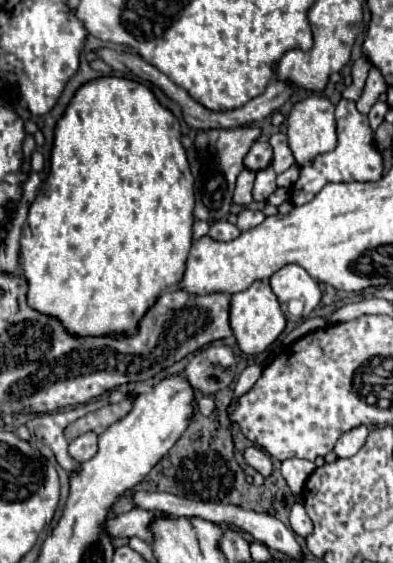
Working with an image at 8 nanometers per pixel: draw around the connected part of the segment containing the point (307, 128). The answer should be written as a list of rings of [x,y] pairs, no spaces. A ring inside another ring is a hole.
[[[319,94],[307,96],[293,106],[293,110],[287,118],[287,142],[289,142],[289,148],[295,156],[297,166],[309,166],[319,154],[331,152],[337,146],[335,114],[333,112],[335,112],[335,106]]]

